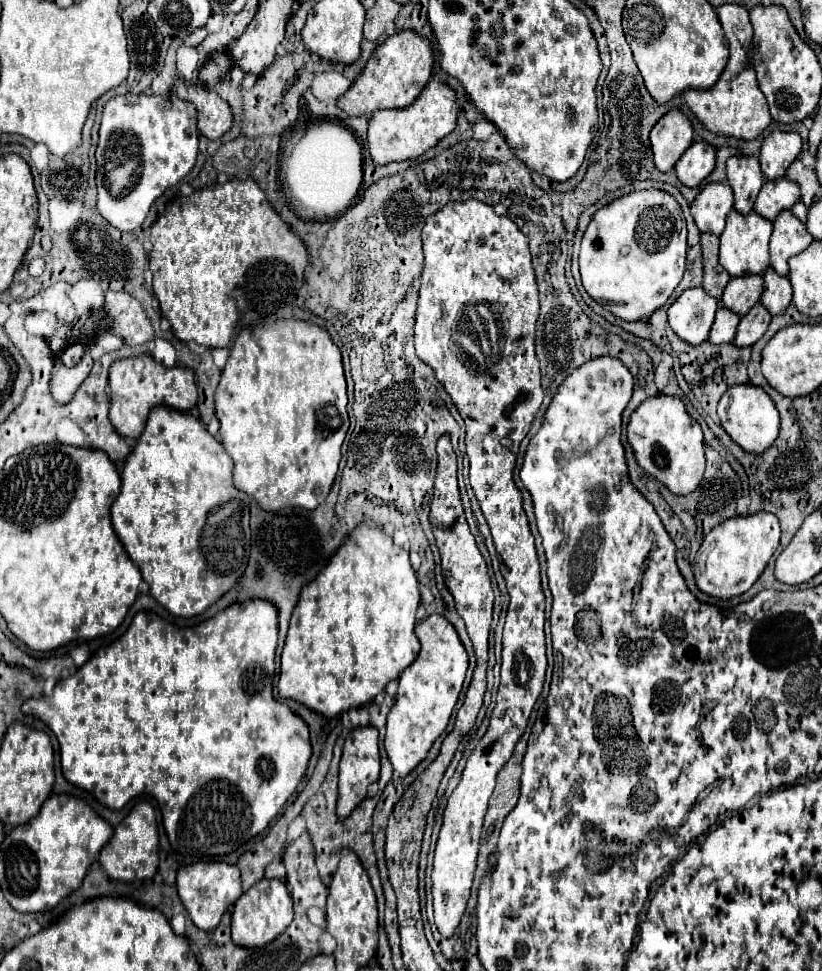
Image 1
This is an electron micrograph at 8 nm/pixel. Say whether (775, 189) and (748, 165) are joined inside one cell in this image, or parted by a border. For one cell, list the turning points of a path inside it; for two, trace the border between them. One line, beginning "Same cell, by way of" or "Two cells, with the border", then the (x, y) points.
Two cells, with the border (753, 211), (755, 200), (757, 199), (757, 196), (759, 195), (759, 192), (761, 191), (761, 188), (763, 187), (765, 180)

